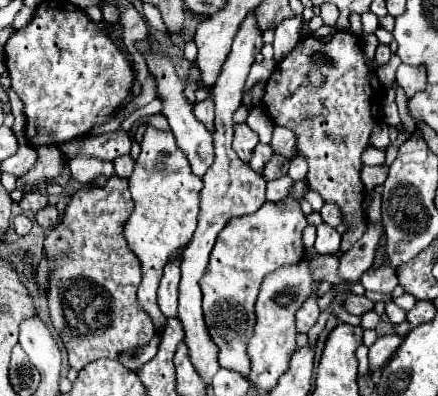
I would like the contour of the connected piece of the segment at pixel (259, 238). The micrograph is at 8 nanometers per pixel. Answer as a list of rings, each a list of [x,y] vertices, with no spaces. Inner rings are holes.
[[[280,200],[266,202],[254,214],[232,218],[218,234],[208,268],[200,280],[200,288],[204,294],[204,318],[212,340],[216,340],[220,348],[218,360],[222,368],[230,368],[248,376],[250,364],[246,356],[246,342],[248,336],[252,336],[252,324],[256,322],[254,302],[262,278],[278,268],[304,260],[306,250],[302,244],[302,230],[306,226],[308,222],[300,210],[300,204],[294,200]]]

